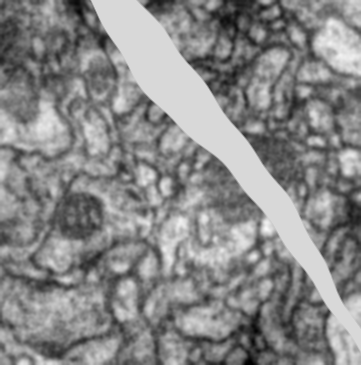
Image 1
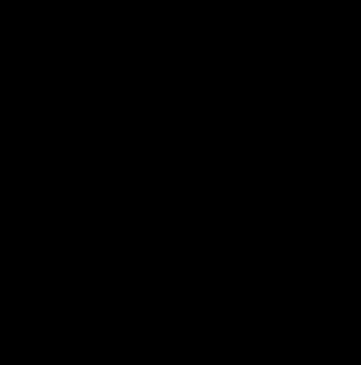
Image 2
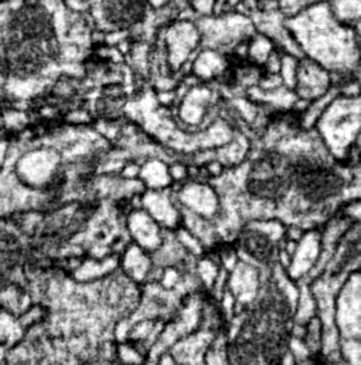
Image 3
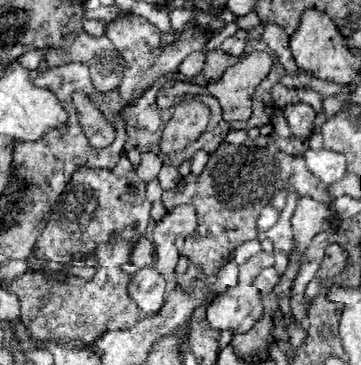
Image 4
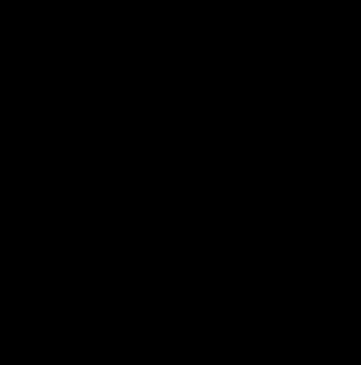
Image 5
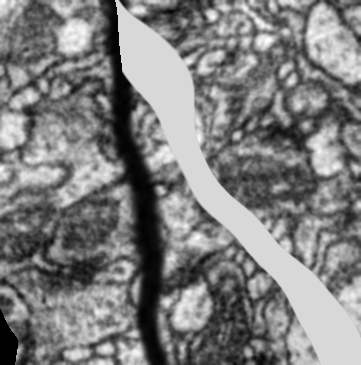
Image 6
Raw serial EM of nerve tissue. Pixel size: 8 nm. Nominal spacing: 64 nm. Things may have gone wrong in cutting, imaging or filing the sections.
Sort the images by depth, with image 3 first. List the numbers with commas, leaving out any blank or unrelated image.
3, 6, 4, 1

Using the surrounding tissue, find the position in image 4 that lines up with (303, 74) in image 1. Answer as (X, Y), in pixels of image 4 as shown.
(283, 80)

